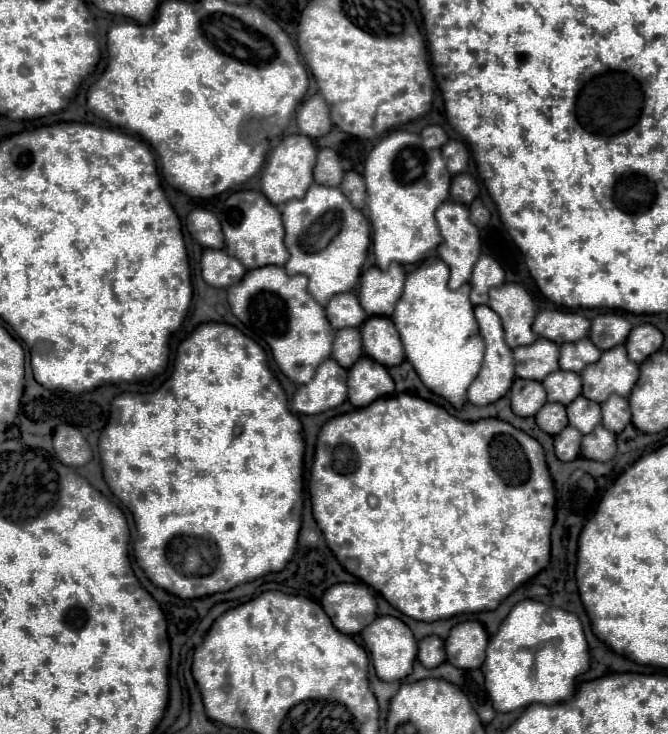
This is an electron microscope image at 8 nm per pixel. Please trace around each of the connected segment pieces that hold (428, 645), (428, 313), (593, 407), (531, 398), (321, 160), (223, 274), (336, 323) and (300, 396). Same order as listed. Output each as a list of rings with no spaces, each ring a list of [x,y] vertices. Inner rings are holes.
[[[428,635],[418,643],[418,661],[424,667],[436,667],[446,659],[444,641],[438,635]]]
[[[432,259],[410,271],[392,319],[402,335],[405,360],[412,363],[422,383],[448,399],[454,407],[462,407],[466,401],[466,389],[480,371],[484,343],[478,335],[474,309],[468,299],[470,285],[452,291],[448,289],[448,275],[450,269],[442,259]]]
[[[576,397],[570,405],[566,405],[568,421],[572,427],[576,427],[580,433],[590,433],[596,425],[600,425],[600,403],[594,403],[586,397]]]
[[[514,379],[512,389],[508,393],[512,411],[520,417],[532,417],[546,403],[546,391],[542,383],[530,379]]]
[[[320,149],[318,151],[318,161],[314,167],[314,181],[330,187],[338,187],[342,181],[342,165],[334,149]]]
[[[204,249],[200,267],[204,281],[212,287],[230,287],[246,273],[244,265],[224,249]]]
[[[354,293],[334,295],[334,299],[330,299],[330,303],[326,305],[326,315],[334,329],[360,327],[366,319],[366,313],[362,311],[362,305],[358,303],[358,297]]]
[[[326,359],[310,383],[300,385],[292,397],[292,411],[316,415],[346,401],[346,369]]]

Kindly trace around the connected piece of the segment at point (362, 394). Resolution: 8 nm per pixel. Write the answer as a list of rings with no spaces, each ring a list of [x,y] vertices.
[[[364,355],[348,369],[348,399],[354,407],[366,407],[374,399],[392,393],[394,381],[382,363]]]

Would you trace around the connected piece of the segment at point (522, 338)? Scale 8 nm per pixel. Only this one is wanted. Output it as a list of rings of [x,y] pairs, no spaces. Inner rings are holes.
[[[504,283],[490,289],[488,303],[502,319],[504,335],[508,347],[520,347],[534,343],[536,335],[532,333],[532,321],[536,315],[534,301],[518,283]]]

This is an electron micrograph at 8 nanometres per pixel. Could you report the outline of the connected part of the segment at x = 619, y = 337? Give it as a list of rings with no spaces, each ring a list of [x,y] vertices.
[[[600,313],[594,321],[592,321],[592,329],[590,329],[590,339],[594,341],[594,345],[602,351],[622,345],[626,341],[626,335],[630,333],[632,325],[616,315],[616,313]]]

